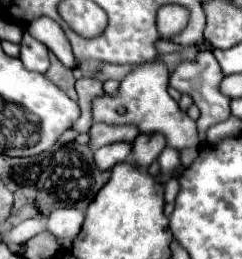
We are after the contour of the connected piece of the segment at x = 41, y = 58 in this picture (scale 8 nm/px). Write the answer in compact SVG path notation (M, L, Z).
M25 25L23 27L23 41L21 41L21 61L29 71L45 73L49 69L49 51L45 49L43 43L35 41L31 35L27 35Z

